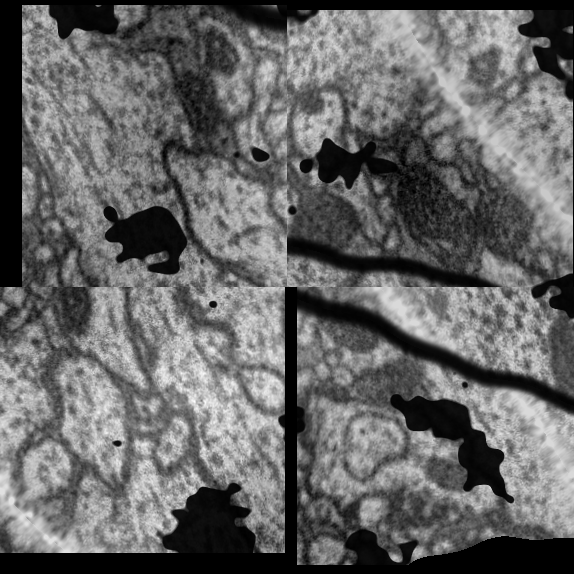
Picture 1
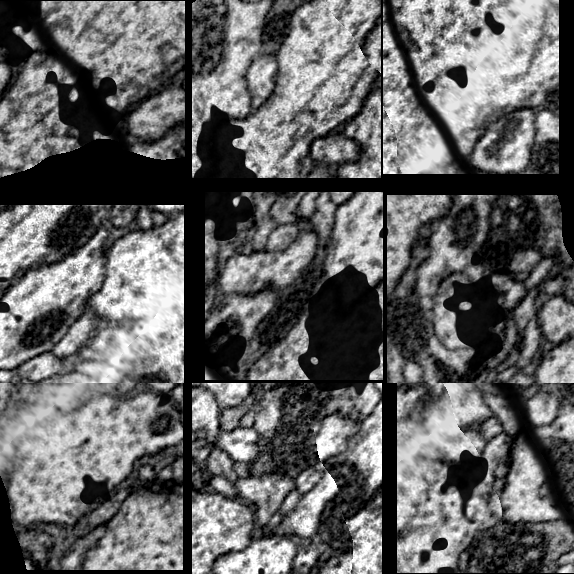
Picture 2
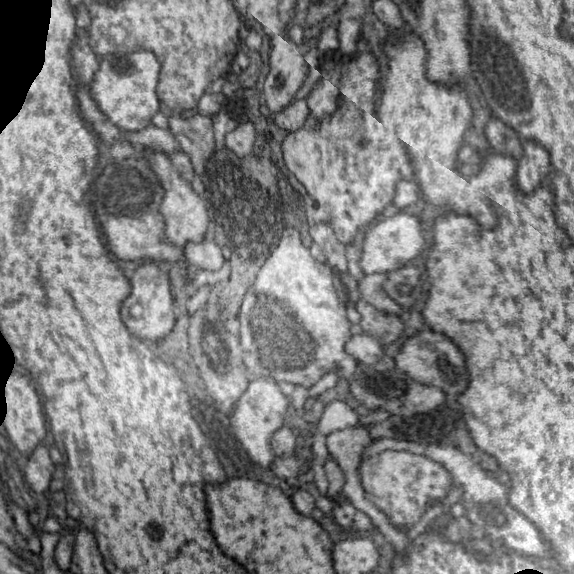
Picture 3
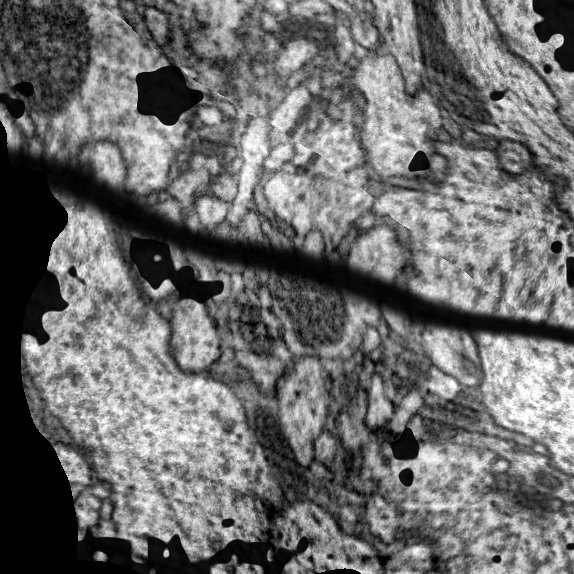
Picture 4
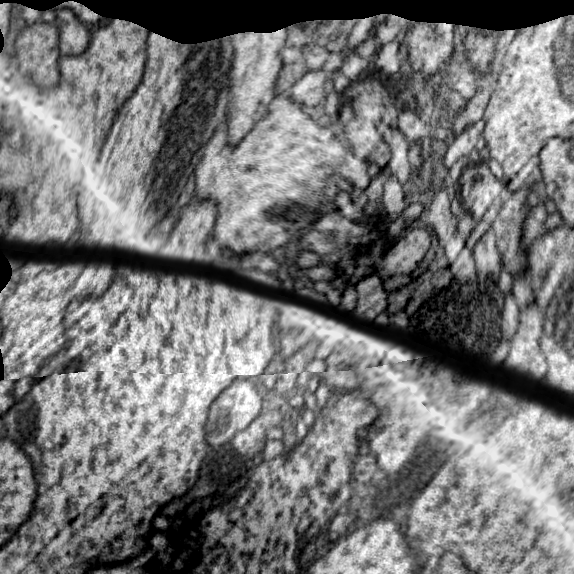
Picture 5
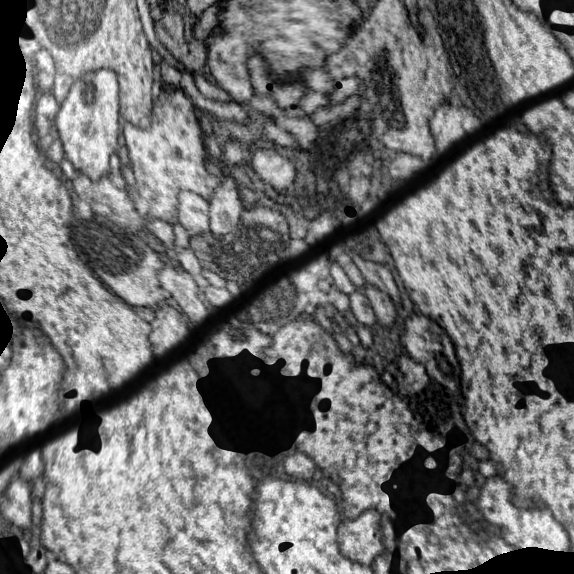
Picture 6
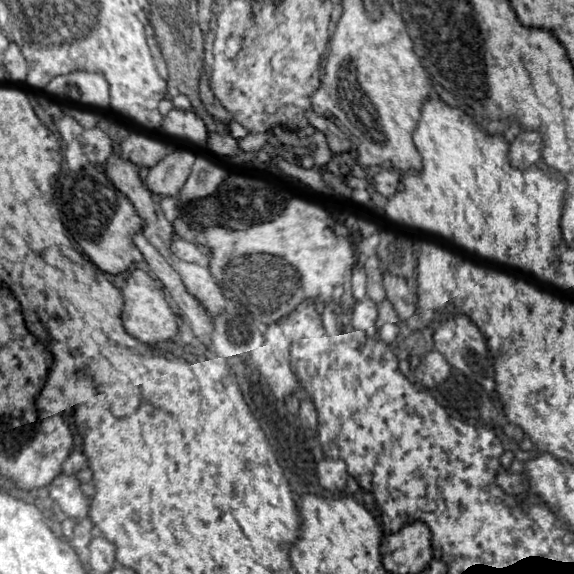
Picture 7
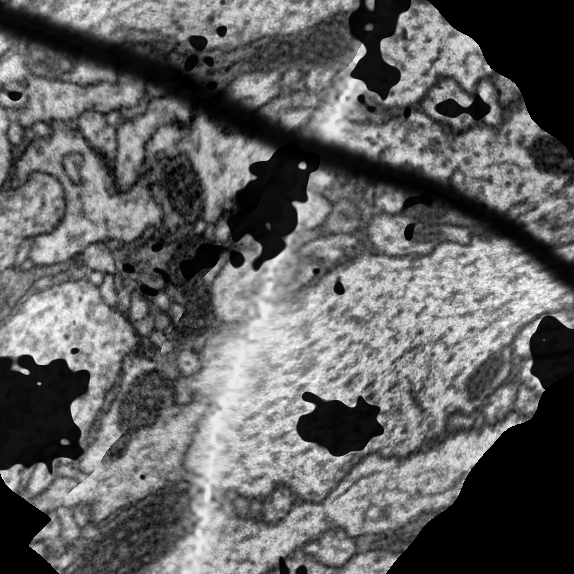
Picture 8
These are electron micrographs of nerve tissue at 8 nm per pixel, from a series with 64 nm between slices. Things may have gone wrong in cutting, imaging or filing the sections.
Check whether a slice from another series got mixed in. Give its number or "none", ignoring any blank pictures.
none

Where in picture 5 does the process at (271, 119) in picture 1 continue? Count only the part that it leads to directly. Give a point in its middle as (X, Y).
(365, 466)

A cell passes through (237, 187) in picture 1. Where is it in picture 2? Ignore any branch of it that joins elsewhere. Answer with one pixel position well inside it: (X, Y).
(374, 233)

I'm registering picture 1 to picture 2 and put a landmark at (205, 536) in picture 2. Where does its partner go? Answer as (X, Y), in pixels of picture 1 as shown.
(377, 85)

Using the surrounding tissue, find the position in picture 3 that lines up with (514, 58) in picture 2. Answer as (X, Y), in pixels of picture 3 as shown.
(509, 397)

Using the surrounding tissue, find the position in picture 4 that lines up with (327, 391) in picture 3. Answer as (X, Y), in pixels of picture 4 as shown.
(366, 371)

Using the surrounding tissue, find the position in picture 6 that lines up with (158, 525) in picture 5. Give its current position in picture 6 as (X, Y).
(488, 468)

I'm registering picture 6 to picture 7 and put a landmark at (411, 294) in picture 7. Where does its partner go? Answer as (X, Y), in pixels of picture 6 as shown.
(401, 288)

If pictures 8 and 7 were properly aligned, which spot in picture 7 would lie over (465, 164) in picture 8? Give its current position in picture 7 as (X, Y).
(449, 520)

